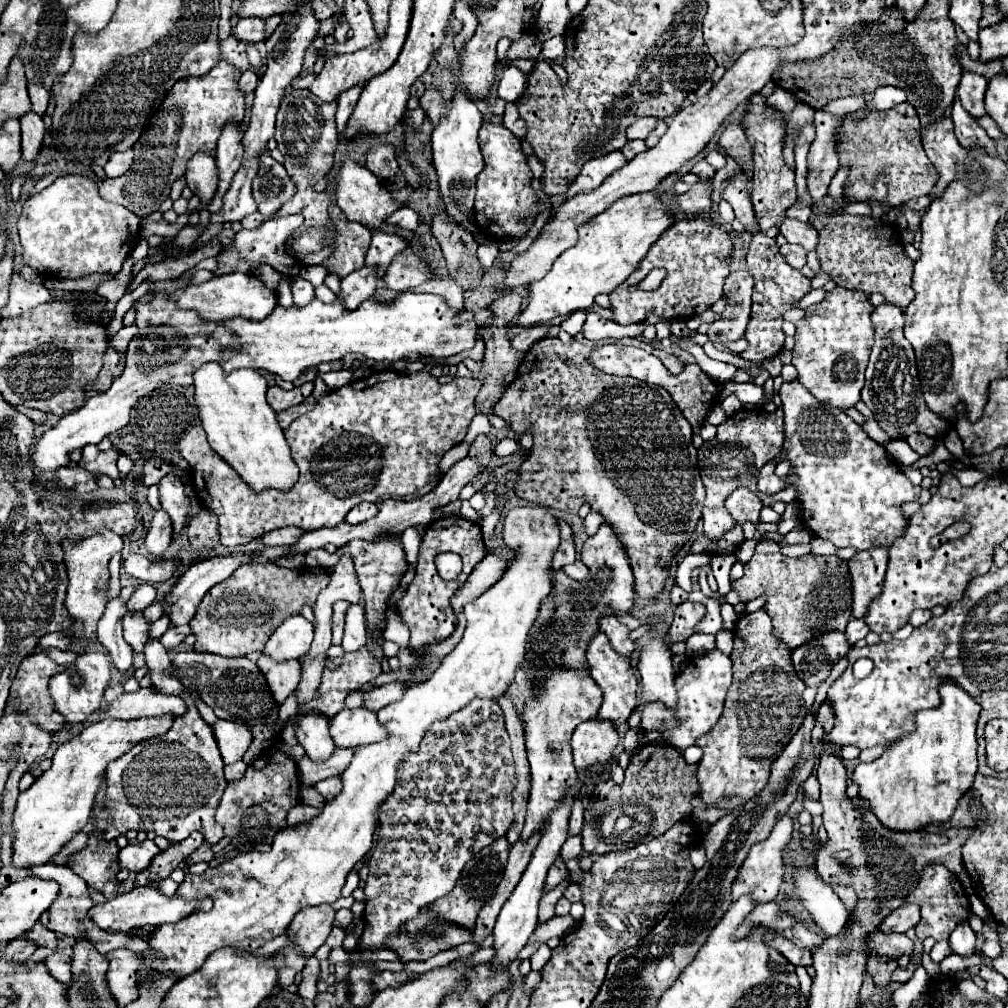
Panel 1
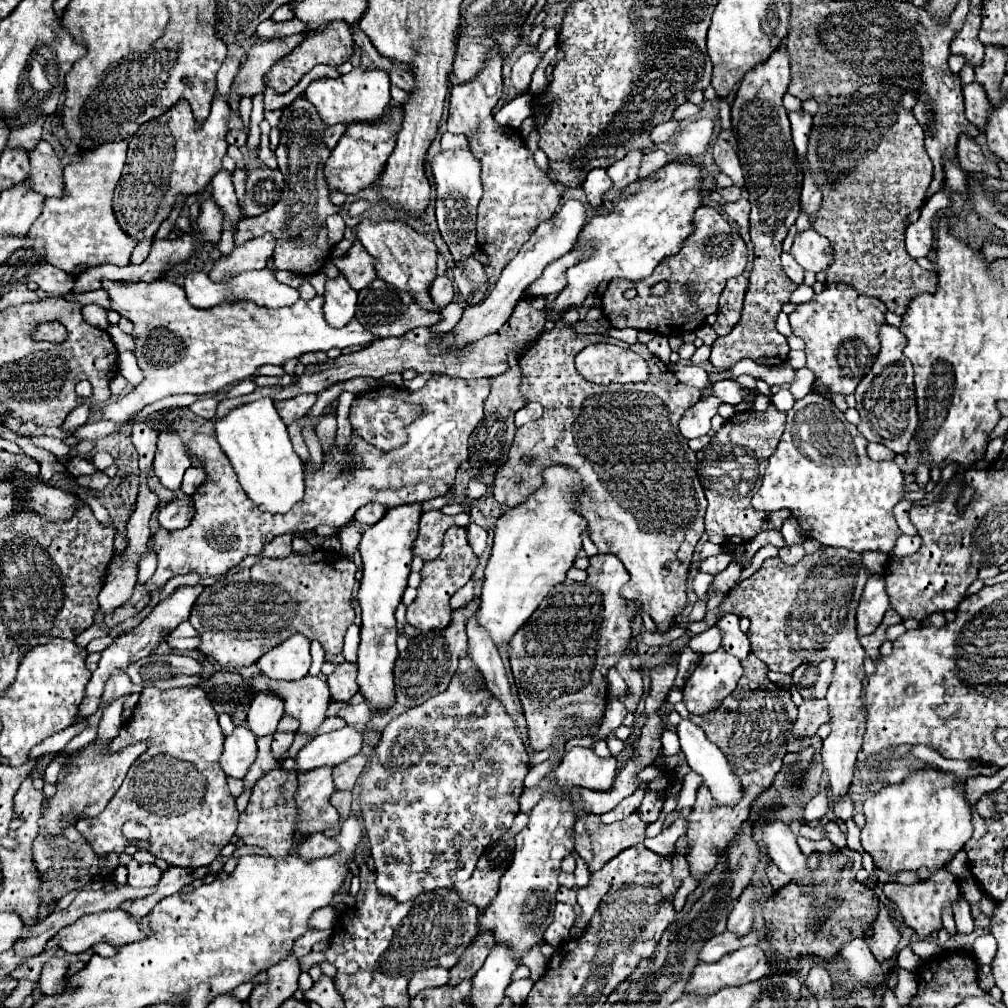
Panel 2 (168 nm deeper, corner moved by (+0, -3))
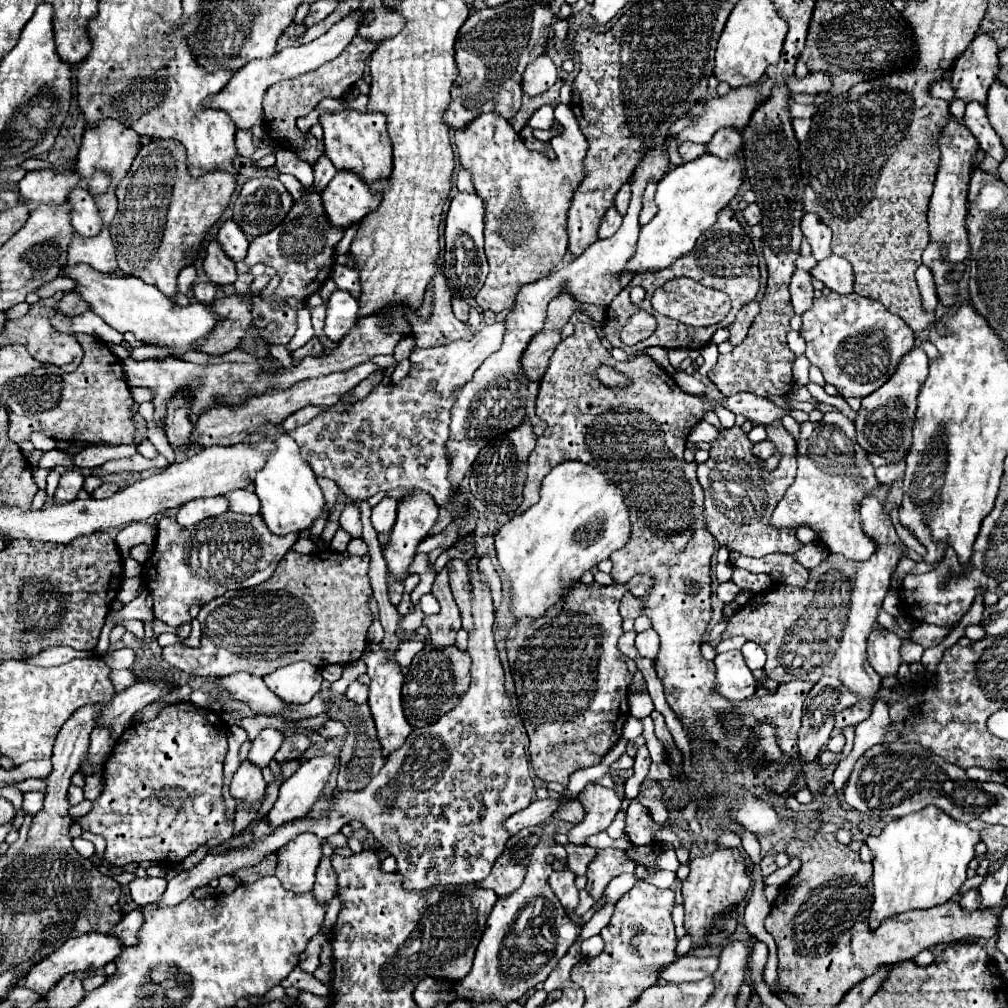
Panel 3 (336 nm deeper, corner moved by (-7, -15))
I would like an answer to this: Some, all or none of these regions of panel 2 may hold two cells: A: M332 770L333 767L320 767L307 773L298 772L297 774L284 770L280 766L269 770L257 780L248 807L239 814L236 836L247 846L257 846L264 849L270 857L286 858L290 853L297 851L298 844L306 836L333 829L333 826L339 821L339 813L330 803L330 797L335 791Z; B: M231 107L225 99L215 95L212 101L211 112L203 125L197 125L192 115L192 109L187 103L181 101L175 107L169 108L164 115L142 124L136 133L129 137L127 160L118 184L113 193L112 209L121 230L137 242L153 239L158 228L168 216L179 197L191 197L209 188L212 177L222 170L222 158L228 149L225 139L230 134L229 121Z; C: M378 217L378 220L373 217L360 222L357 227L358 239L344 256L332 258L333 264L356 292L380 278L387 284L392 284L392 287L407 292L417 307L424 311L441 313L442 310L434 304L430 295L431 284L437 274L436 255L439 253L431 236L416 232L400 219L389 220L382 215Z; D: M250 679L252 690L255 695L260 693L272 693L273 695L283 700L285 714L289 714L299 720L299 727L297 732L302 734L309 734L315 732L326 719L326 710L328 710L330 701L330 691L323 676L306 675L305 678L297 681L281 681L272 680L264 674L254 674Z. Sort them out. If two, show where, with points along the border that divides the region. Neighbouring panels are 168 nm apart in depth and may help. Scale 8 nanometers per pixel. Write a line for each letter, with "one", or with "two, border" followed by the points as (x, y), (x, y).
A: two, border (296, 774), (296, 789), (293, 795), (296, 820), (290, 846), (291, 852)
B: one
C: two, border (357, 240), (374, 260), (374, 268), (378, 277)
D: one

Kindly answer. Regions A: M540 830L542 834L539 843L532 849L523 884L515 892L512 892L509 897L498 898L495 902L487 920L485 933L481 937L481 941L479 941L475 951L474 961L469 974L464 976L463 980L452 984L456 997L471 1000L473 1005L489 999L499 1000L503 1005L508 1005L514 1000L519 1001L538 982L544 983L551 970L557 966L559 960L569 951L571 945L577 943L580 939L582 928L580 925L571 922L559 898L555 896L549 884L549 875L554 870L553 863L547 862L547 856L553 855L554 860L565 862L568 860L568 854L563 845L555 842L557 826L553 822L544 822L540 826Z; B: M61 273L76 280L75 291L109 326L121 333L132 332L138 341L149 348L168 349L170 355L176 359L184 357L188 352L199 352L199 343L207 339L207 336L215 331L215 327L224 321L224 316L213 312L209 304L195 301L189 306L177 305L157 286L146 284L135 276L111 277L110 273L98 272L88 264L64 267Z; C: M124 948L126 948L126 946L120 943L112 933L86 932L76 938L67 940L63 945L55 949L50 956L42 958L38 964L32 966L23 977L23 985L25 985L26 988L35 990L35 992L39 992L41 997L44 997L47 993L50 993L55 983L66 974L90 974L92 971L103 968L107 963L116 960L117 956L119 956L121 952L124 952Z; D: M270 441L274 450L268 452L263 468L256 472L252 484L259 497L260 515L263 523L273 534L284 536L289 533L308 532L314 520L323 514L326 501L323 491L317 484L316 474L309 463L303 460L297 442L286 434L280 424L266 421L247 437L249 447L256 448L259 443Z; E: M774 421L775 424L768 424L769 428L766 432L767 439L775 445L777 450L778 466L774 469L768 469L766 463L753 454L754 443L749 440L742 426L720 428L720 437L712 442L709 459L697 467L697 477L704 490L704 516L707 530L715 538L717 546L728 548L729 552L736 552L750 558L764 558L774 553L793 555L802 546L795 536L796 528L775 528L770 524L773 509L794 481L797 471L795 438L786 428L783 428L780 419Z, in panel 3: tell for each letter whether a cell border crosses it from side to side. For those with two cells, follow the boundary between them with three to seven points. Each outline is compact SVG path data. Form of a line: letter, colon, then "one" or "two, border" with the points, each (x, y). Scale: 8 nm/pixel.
A: one
B: one
C: one
D: one
E: one

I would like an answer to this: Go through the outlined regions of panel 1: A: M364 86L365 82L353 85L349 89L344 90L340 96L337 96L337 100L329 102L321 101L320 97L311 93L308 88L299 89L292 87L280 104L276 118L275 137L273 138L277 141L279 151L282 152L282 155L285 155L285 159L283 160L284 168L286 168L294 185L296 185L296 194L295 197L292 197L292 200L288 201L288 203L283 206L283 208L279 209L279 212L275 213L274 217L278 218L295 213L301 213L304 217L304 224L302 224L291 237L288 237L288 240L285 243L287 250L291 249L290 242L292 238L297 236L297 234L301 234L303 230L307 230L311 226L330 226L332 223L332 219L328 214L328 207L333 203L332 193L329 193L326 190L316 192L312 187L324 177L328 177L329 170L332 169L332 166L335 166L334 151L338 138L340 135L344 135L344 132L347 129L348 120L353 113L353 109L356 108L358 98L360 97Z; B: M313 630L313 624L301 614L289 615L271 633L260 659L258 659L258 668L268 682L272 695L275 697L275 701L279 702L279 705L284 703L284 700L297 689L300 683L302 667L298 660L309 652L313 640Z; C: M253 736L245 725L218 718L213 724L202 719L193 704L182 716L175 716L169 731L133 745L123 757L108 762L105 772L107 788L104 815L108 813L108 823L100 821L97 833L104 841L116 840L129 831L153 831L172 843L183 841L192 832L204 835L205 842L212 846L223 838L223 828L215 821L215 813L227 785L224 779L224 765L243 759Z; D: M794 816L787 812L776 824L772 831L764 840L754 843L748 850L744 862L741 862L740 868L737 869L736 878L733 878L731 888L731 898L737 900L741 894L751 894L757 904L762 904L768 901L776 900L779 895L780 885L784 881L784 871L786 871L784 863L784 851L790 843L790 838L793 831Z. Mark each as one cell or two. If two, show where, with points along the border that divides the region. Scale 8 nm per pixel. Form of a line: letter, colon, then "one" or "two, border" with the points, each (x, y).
A: two, border (337, 100), (334, 120), (336, 131), (339, 135)
B: two, border (263, 652), (278, 661), (287, 659), (297, 660)
C: two, border (211, 724), (212, 735), (221, 759), (225, 763)
D: one

